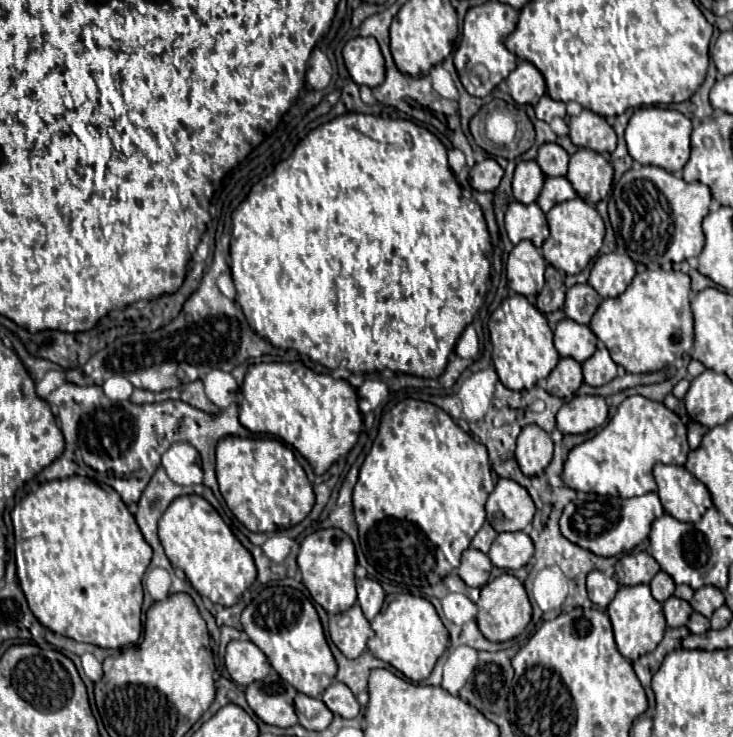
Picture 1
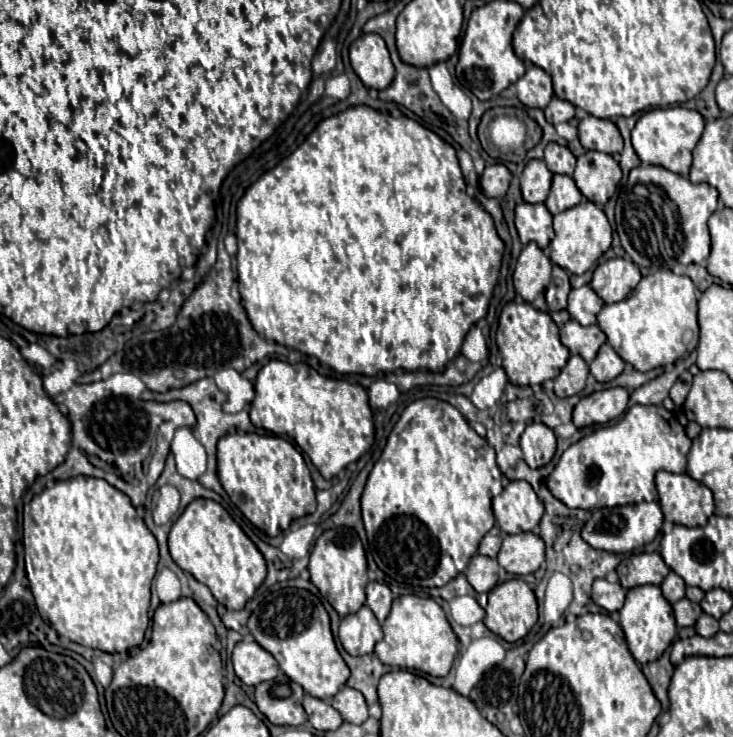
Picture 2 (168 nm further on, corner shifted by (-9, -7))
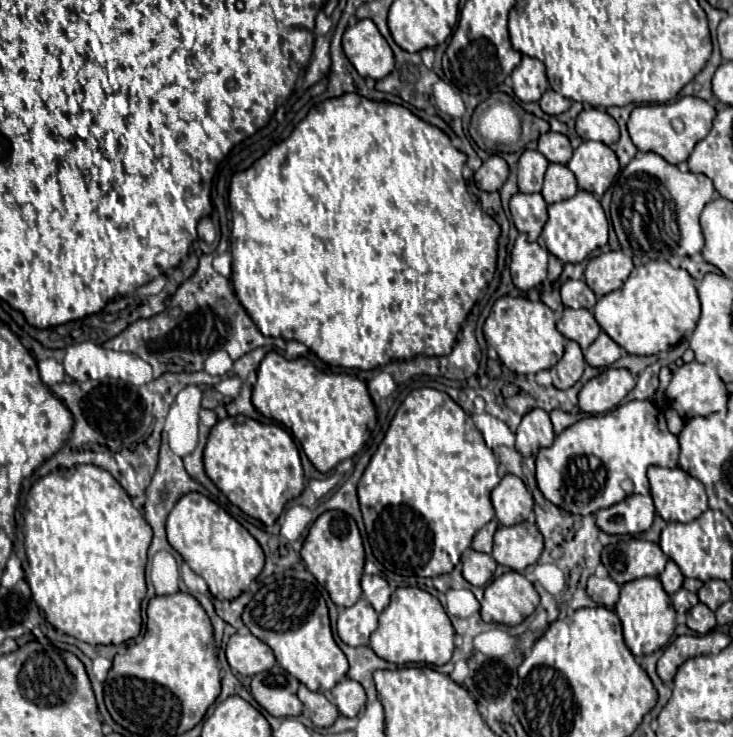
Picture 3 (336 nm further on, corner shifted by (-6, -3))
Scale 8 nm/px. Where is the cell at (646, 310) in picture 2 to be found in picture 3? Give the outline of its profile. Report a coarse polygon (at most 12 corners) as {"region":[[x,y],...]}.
{"region":[[653,260],[597,300],[593,316],[629,354],[689,338],[695,280]]}

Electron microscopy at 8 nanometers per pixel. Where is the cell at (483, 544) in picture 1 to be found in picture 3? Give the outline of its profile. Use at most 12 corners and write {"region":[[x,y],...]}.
{"region":[[495,522],[485,524],[473,538],[471,548],[491,554]]}

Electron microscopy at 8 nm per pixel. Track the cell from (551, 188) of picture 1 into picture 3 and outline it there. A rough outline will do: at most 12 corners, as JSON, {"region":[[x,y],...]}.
{"region":[[549,164],[541,190],[555,204],[575,196],[577,180],[565,164]]}

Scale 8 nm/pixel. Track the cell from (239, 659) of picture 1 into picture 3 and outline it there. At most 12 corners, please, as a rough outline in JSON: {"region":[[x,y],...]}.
{"region":[[233,634],[227,660],[243,676],[275,664],[273,650],[253,634]]}

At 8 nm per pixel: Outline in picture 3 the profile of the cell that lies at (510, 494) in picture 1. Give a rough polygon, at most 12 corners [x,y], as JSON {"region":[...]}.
{"region":[[513,474],[491,492],[503,526],[533,512],[533,496]]}

